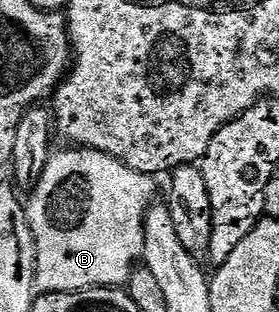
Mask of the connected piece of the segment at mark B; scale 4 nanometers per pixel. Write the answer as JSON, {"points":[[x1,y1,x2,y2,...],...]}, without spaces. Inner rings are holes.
{"points":[[90,147,66,150,70,151,51,154,44,173,33,184,34,196,25,204,38,250,37,290,121,288,129,284,130,274,143,258,144,225,155,180]]}

